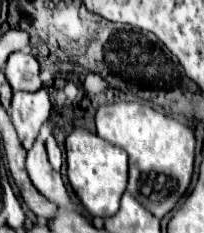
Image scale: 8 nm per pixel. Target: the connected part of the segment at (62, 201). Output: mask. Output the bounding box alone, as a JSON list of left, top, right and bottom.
[27,140,70,208]

